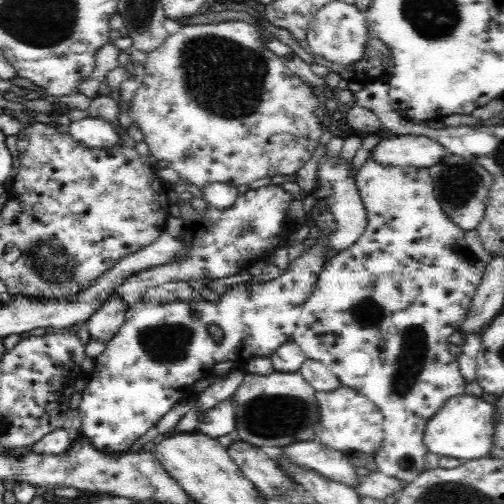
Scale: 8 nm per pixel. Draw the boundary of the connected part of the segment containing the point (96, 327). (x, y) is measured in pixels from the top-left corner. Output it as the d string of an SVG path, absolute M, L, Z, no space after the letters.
M112 296L85 321L91 342L109 342L123 326L128 309L117 299Z

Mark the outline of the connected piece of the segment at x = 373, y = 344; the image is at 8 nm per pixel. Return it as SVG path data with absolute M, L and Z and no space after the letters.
M369 158L355 174L353 183L358 189L366 211L364 232L360 234L352 246L334 254L329 262L324 265L324 271L315 285L315 292L311 298L304 302L296 333L292 334L292 337L294 342L300 346L300 349L306 353L308 359L314 359L329 366L344 387L364 395L382 411L385 416L383 421L384 436L380 450L374 456L377 464L376 470L407 484L411 480L418 478L426 470L426 467L424 467L424 456L426 456L427 450L423 445L422 439L425 422L440 408L440 405L443 405L444 401L448 401L448 398L464 394L465 392L466 382L461 376L457 357L448 351L450 344L447 338L450 334L460 330L460 326L462 326L462 322L464 322L464 318L468 314L471 300L474 299L476 292L482 285L487 266L479 262L477 256L469 249L464 239L465 230L462 230L455 222L452 222L452 219L444 213L443 206L440 205L440 201L436 198L434 181L429 173L429 168L382 166Z

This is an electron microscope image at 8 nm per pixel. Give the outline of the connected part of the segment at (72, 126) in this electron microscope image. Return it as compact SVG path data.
M85 117L69 124L69 135L84 146L108 150L123 144L118 129L102 117Z

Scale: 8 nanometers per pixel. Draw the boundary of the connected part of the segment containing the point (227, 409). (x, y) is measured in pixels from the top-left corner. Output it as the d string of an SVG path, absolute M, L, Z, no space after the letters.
M235 398L220 401L212 410L208 410L200 418L198 431L210 437L217 438L236 431L236 405Z

